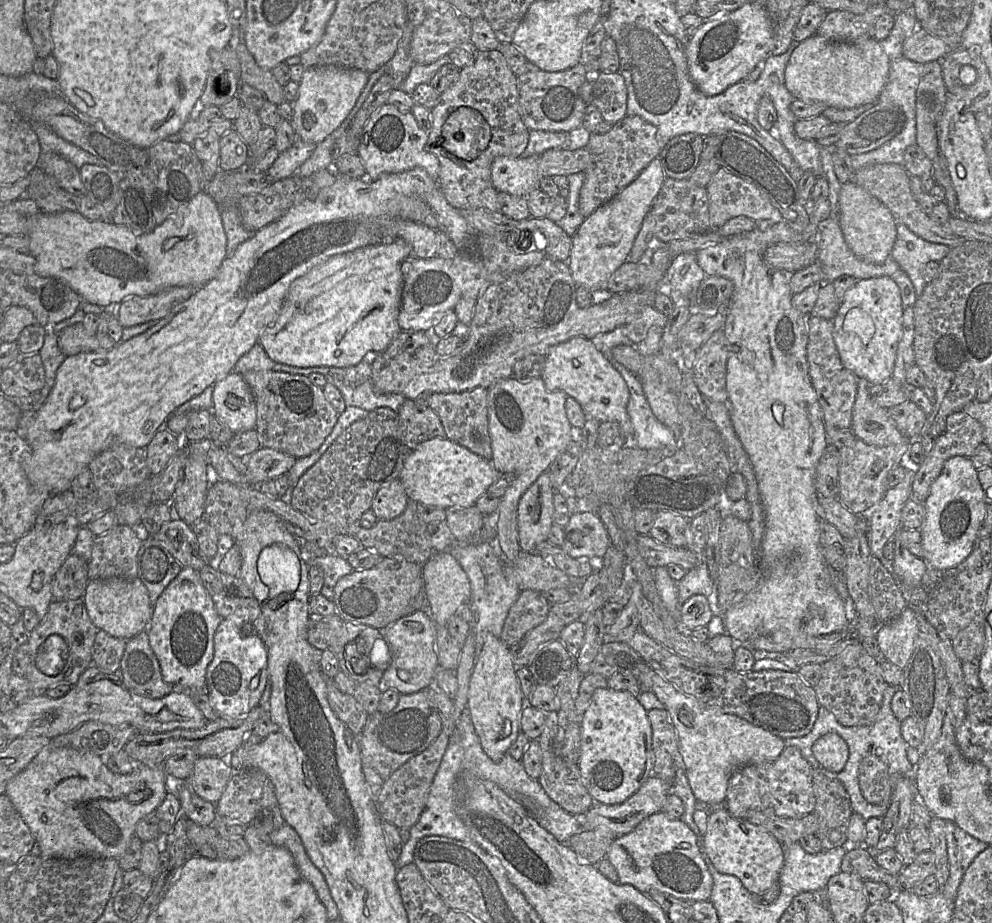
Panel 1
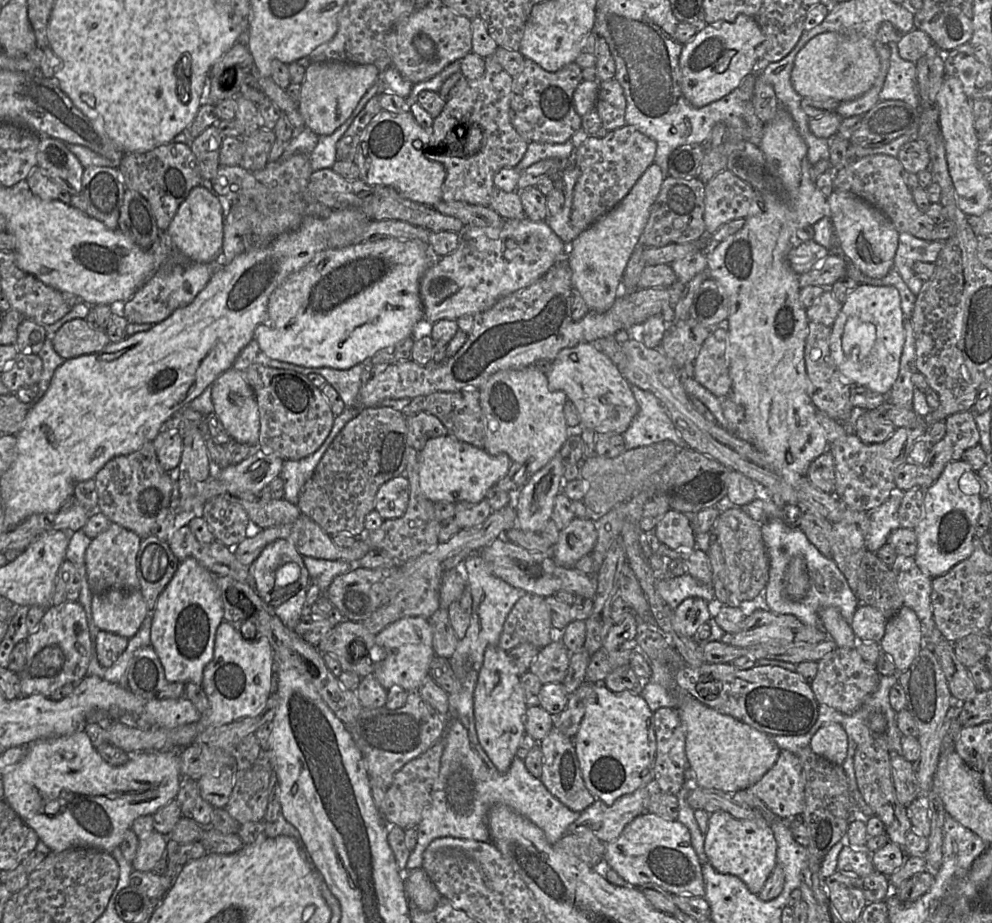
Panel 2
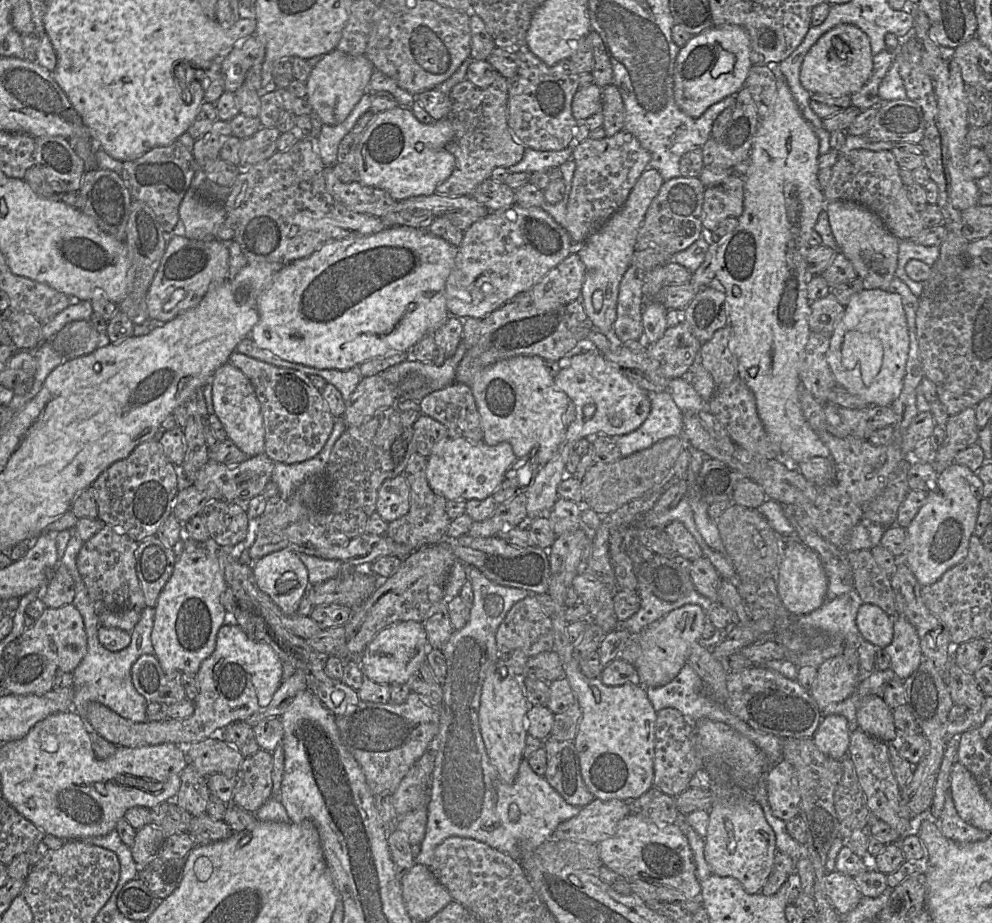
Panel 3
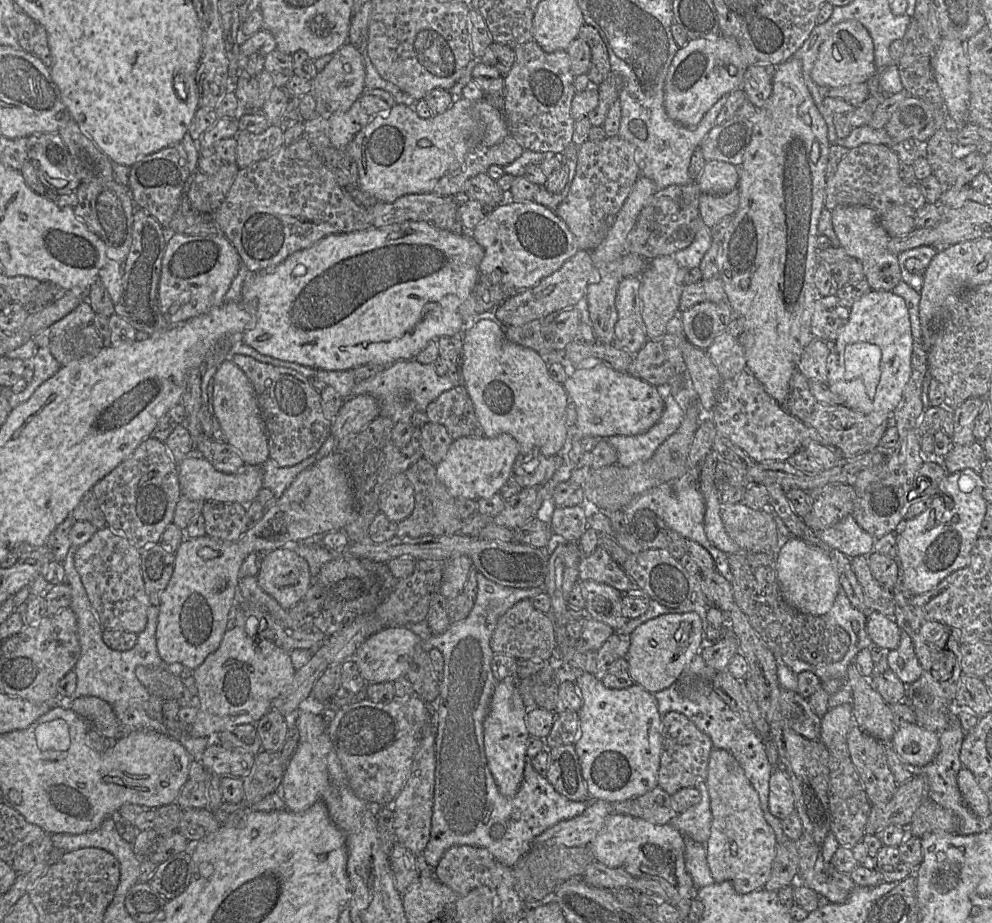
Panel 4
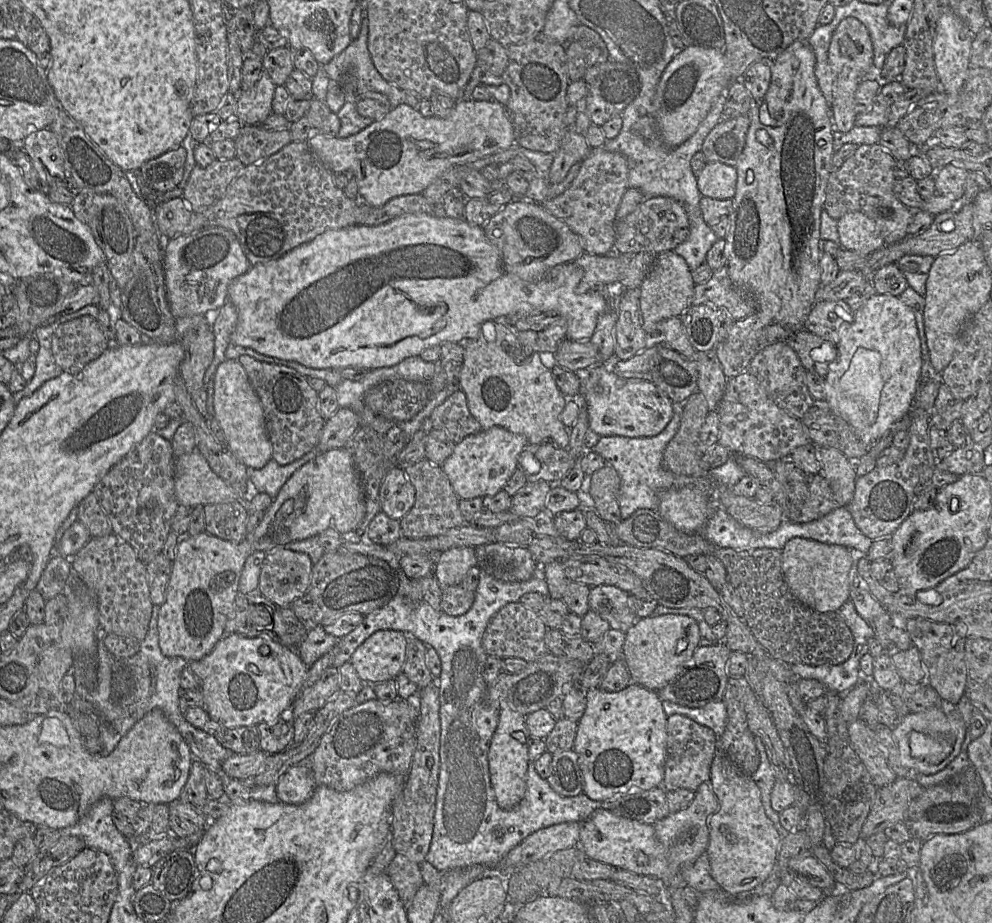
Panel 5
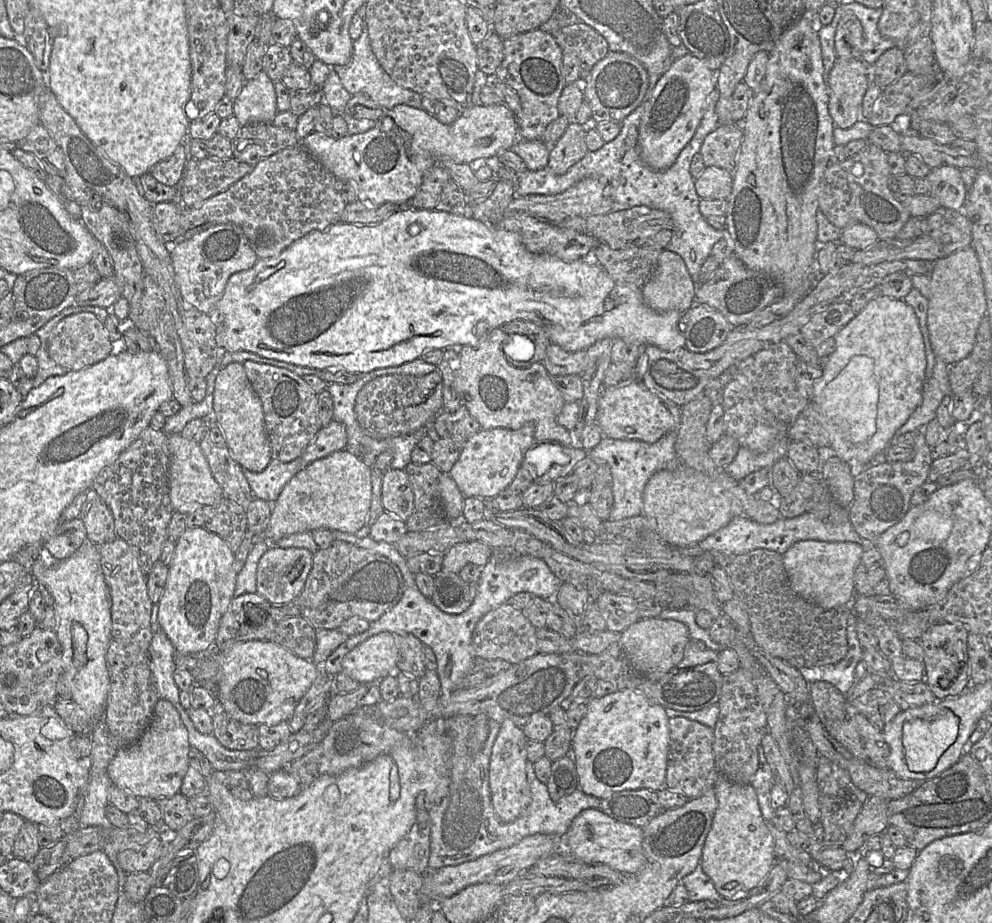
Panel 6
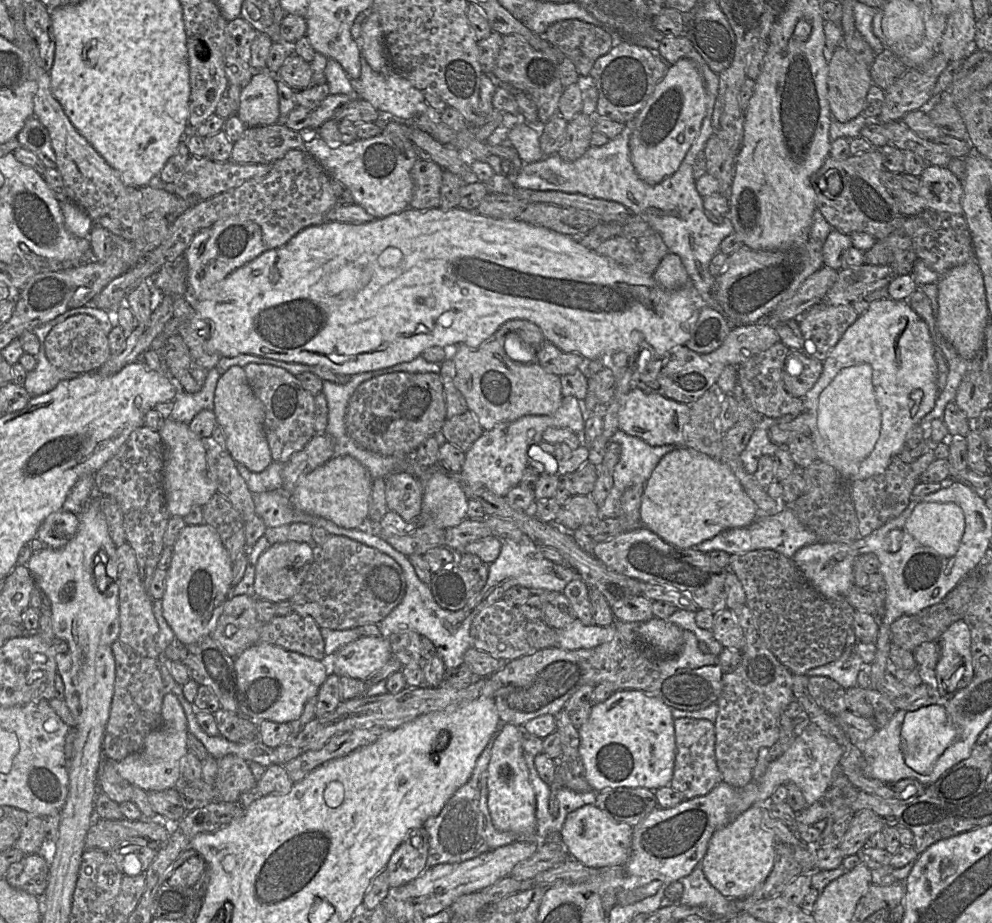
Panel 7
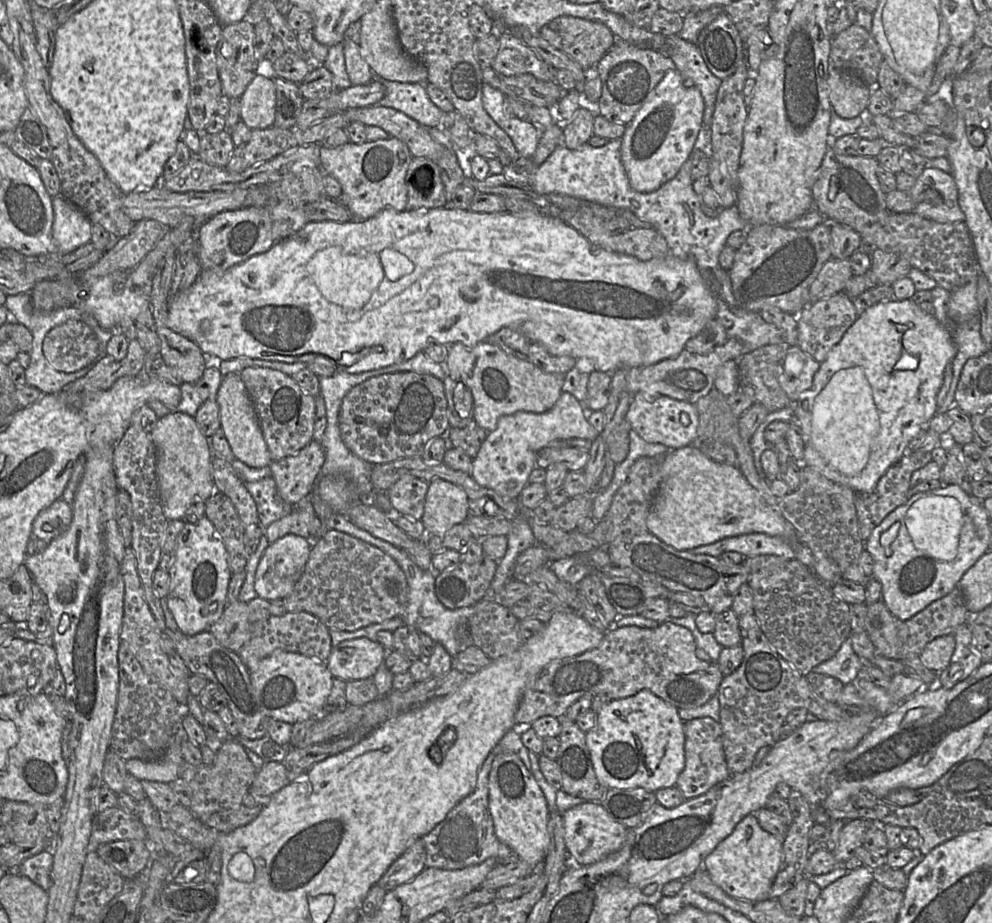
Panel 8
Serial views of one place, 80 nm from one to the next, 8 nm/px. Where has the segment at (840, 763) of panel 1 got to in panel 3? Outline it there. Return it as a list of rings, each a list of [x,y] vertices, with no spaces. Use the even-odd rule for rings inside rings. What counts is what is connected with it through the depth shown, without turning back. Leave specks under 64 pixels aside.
[[[831,714],[821,718],[812,740],[822,753],[840,761],[848,756],[849,735],[846,718]]]

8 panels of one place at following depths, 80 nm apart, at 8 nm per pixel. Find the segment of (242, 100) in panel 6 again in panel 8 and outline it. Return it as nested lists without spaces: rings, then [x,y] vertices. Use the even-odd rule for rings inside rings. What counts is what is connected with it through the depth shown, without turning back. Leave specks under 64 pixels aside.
[[[256,75],[247,86],[240,100],[240,118],[251,130],[273,126],[276,94],[273,80]]]

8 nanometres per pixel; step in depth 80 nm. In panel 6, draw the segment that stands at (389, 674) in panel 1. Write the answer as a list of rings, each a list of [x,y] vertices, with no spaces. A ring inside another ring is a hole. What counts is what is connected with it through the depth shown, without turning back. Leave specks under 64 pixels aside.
[[[381,632],[358,644],[342,661],[342,671],[359,683],[380,682],[397,669],[395,635]]]

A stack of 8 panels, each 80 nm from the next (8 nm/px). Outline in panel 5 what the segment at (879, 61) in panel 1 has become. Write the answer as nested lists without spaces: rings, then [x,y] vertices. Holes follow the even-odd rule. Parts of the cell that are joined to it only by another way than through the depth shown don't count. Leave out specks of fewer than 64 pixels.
[[[855,17],[844,18],[835,29],[828,50],[828,62],[835,76],[844,67],[860,71],[864,78],[873,65],[872,42],[865,25]]]

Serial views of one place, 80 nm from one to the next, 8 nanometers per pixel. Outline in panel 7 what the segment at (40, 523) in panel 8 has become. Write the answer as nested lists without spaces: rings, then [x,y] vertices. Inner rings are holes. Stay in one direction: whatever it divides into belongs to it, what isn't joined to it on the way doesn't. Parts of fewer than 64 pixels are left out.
[[[60,509],[43,520],[36,537],[47,547],[60,549],[76,535],[78,527],[79,515]]]

